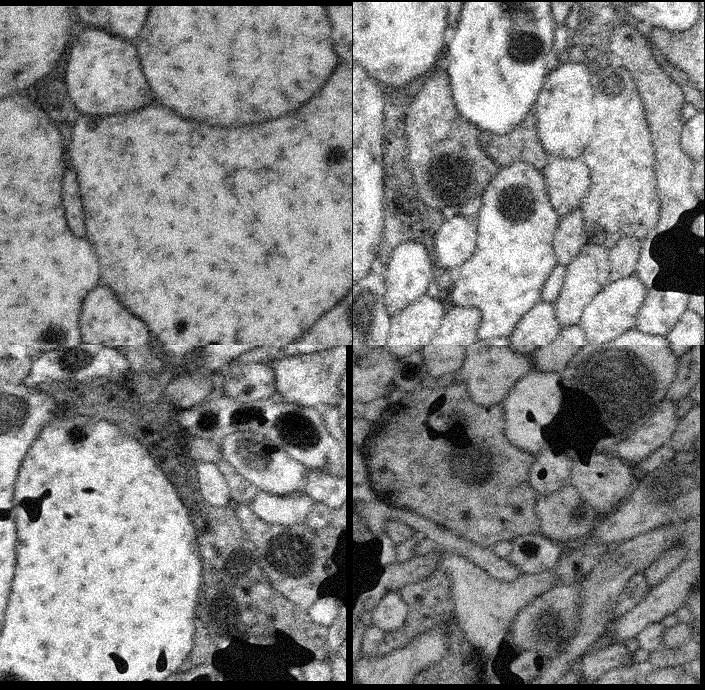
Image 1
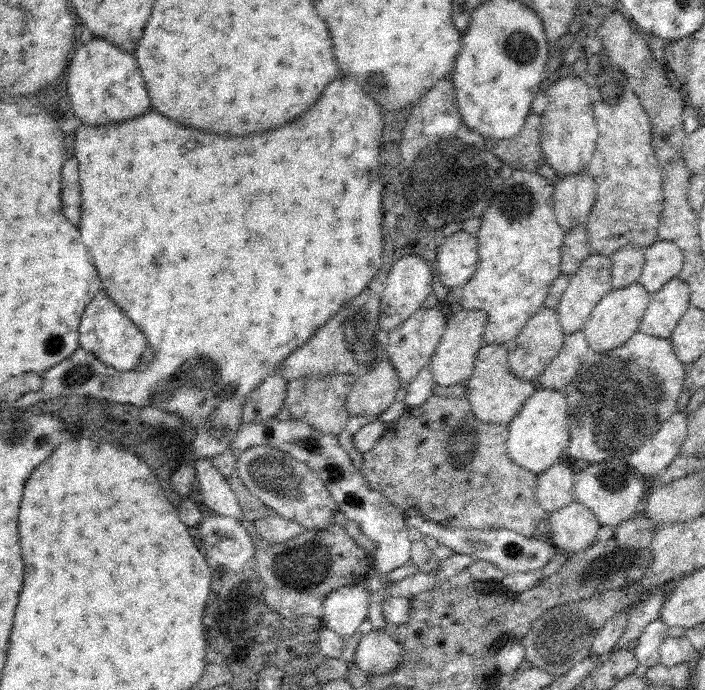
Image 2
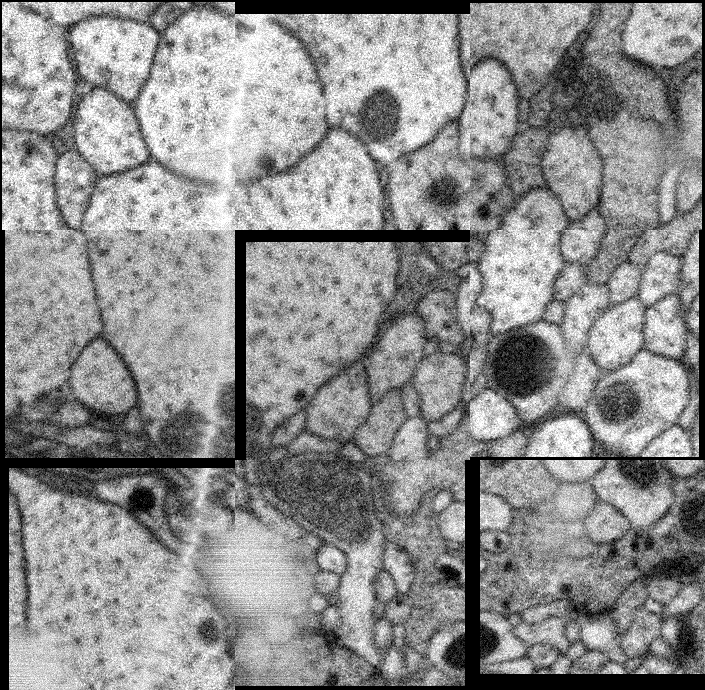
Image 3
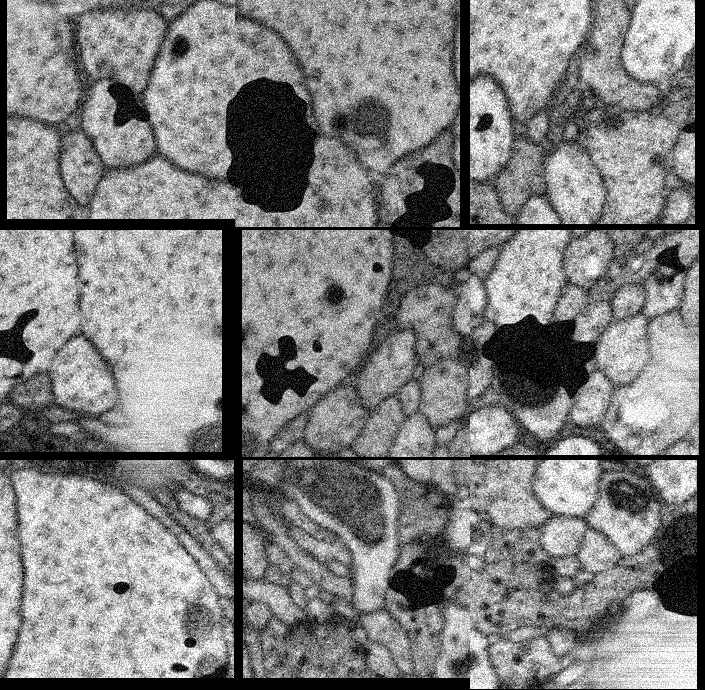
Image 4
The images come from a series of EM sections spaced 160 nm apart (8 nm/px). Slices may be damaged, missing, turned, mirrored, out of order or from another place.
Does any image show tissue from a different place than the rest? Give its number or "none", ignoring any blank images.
none

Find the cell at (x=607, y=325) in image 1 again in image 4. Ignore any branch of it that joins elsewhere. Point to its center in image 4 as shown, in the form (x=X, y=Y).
(x=623, y=353)

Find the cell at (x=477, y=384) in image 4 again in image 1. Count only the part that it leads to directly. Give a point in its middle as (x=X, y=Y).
(x=444, y=354)

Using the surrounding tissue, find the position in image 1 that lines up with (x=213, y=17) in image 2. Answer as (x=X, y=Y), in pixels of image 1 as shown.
(x=212, y=22)

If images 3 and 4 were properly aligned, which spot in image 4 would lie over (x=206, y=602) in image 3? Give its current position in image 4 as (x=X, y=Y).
(x=195, y=591)

